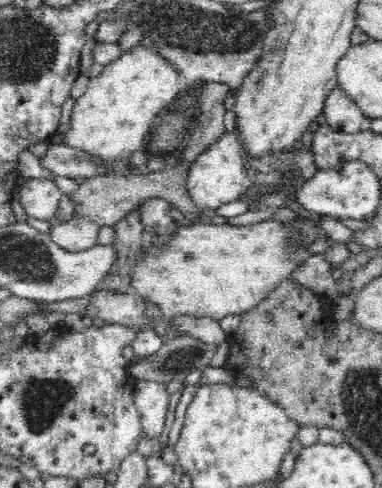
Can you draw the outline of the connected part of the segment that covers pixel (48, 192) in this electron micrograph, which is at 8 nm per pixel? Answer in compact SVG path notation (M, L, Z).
M21 175L16 184L22 188L20 190L20 202L28 216L42 221L54 219L56 212L58 212L58 206L60 206L63 193L60 192L58 186L56 186L52 179L24 178Z

